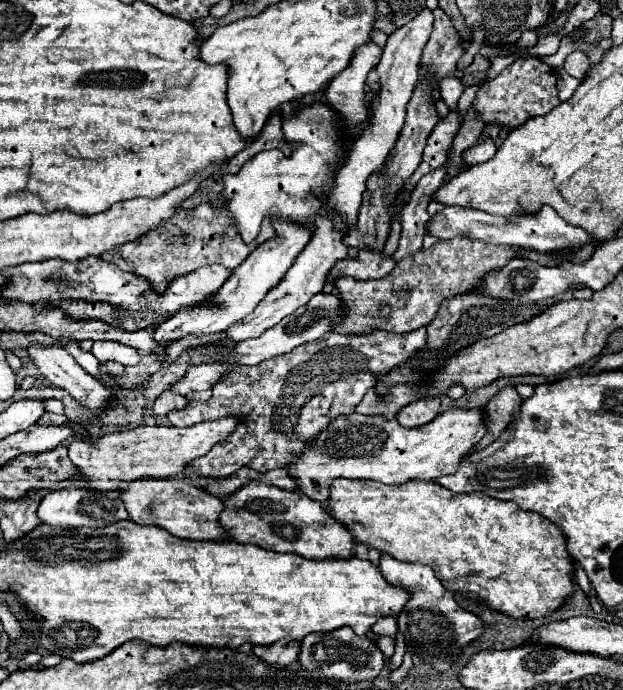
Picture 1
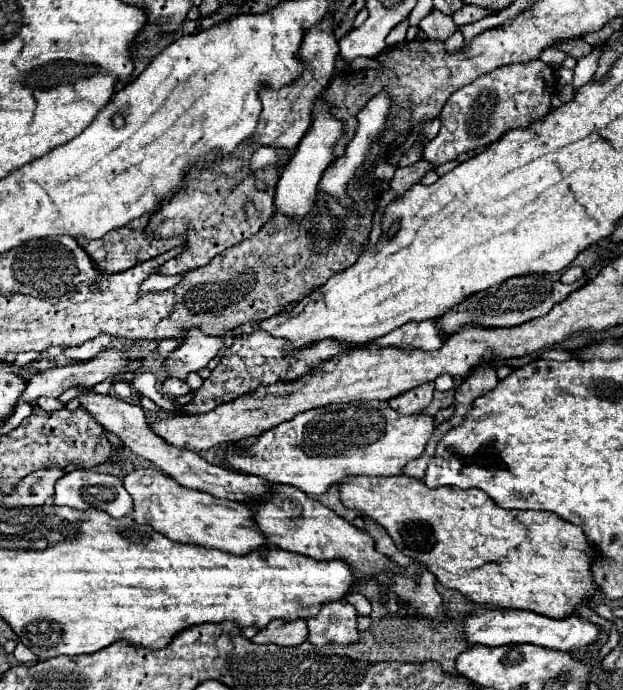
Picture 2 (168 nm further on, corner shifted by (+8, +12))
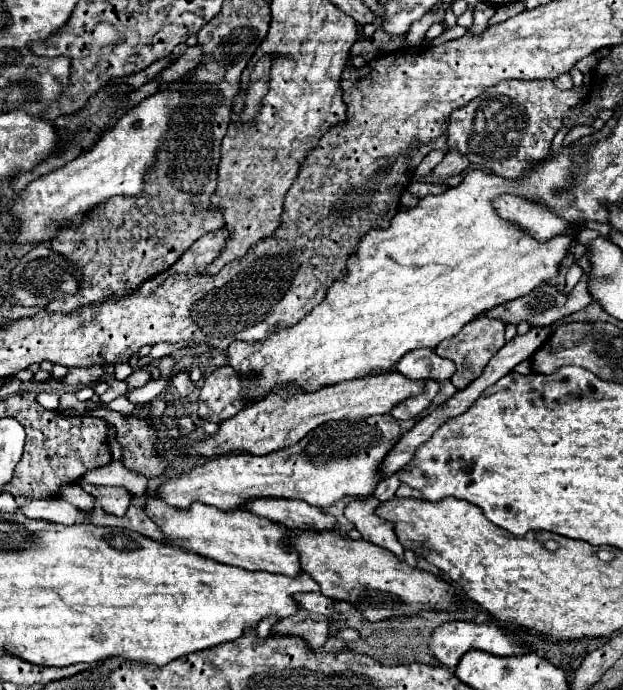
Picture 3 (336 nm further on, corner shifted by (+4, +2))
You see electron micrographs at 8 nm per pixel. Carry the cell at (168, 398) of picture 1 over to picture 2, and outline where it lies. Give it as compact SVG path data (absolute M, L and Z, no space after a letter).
M167 378L165 382L163 382L163 390L165 392L169 392L171 396L183 396L183 394L187 394L191 388L187 386L187 382L185 380L179 380L179 378Z

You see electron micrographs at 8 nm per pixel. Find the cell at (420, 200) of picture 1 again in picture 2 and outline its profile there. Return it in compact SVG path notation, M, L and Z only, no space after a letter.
M541 60L525 64L509 64L477 78L475 82L459 88L449 96L439 114L441 130L437 138L433 138L425 146L423 158L439 166L443 162L455 160L459 154L469 150L475 150L479 154L509 130L529 128L533 122L541 122L553 110L551 96L555 92L557 92L555 70Z

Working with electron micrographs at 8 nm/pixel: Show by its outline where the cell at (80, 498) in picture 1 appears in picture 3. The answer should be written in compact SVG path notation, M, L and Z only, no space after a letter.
M89 486L87 492L93 496L101 496L101 508L109 514L123 516L129 508L129 492L125 488L103 488L103 486Z

